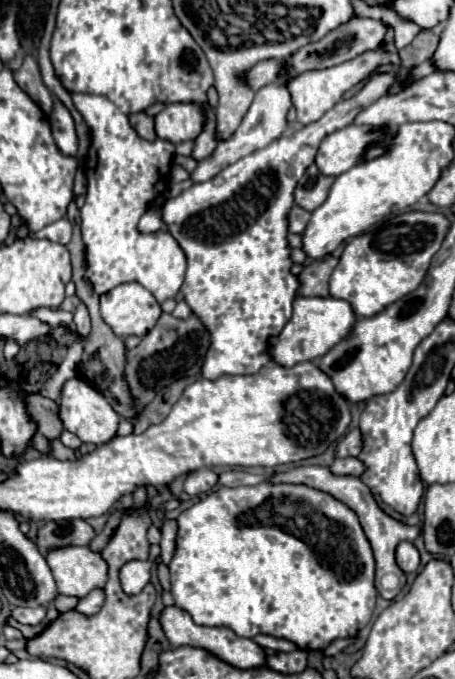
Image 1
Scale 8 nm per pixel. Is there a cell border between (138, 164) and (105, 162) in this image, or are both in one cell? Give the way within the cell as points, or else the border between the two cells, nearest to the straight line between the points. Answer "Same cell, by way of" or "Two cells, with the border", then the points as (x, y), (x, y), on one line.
Same cell, by way of (128, 147)

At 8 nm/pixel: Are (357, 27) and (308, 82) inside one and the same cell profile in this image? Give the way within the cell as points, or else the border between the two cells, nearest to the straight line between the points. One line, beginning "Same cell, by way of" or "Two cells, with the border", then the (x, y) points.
Two cells, with the border (292, 73), (301, 74), (308, 70), (331, 68), (332, 66), (342, 64), (342, 62), (353, 60), (360, 56), (360, 54), (370, 50), (379, 49)

